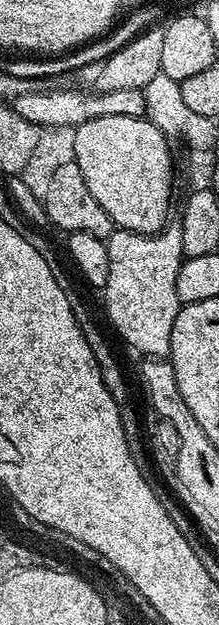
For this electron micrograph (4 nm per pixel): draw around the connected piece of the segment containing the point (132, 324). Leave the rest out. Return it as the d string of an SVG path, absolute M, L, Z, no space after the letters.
M170 223L151 236L117 228L109 235L105 245L109 269L103 295L105 312L114 330L135 351L142 352L142 357L168 357L171 326L175 326L175 318L183 307L175 290L175 278L179 278L181 262L185 256L180 223Z

